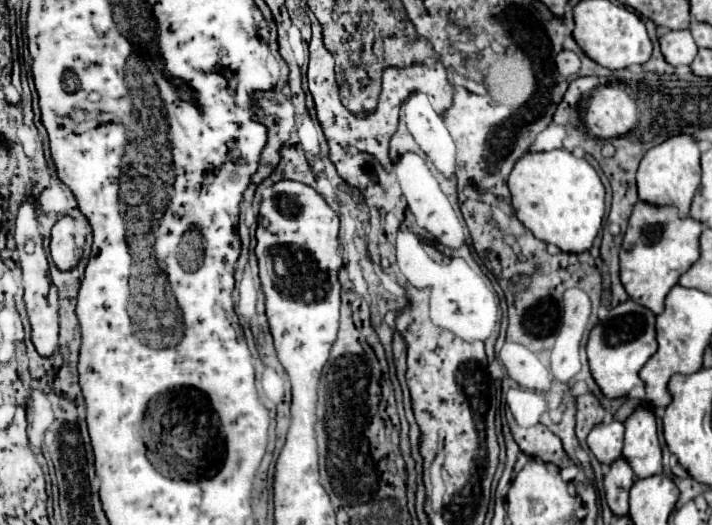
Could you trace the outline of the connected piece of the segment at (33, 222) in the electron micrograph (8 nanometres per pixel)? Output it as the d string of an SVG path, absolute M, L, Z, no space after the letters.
M29 197L23 201L19 215L17 215L17 227L15 227L15 241L17 251L21 257L21 269L23 269L23 281L25 281L25 307L31 323L31 343L35 345L37 353L41 357L51 357L57 349L57 329L59 329L59 303L57 303L57 287L53 285L49 277L49 265L47 255L43 251L43 237L37 227L37 215L35 215L35 201Z

